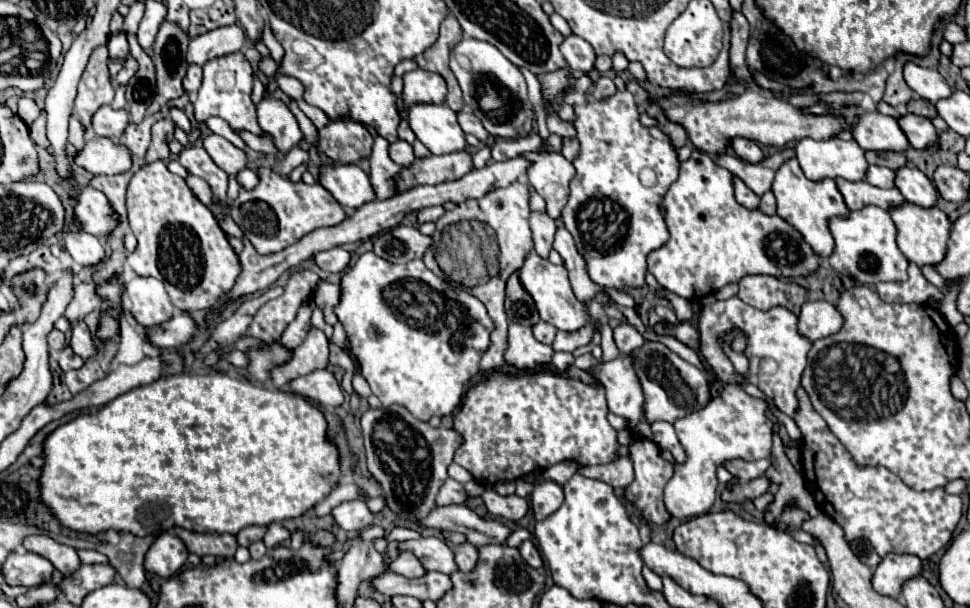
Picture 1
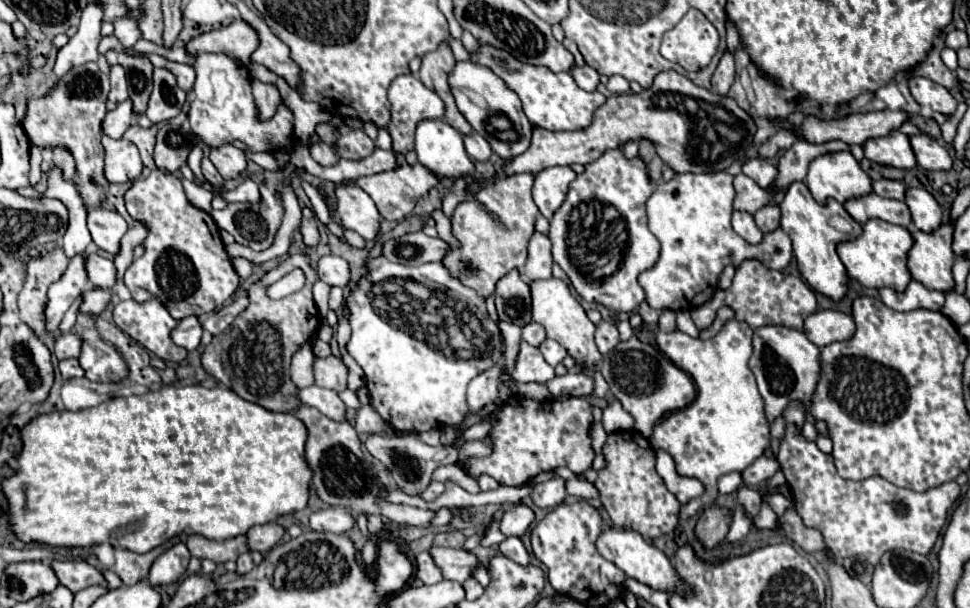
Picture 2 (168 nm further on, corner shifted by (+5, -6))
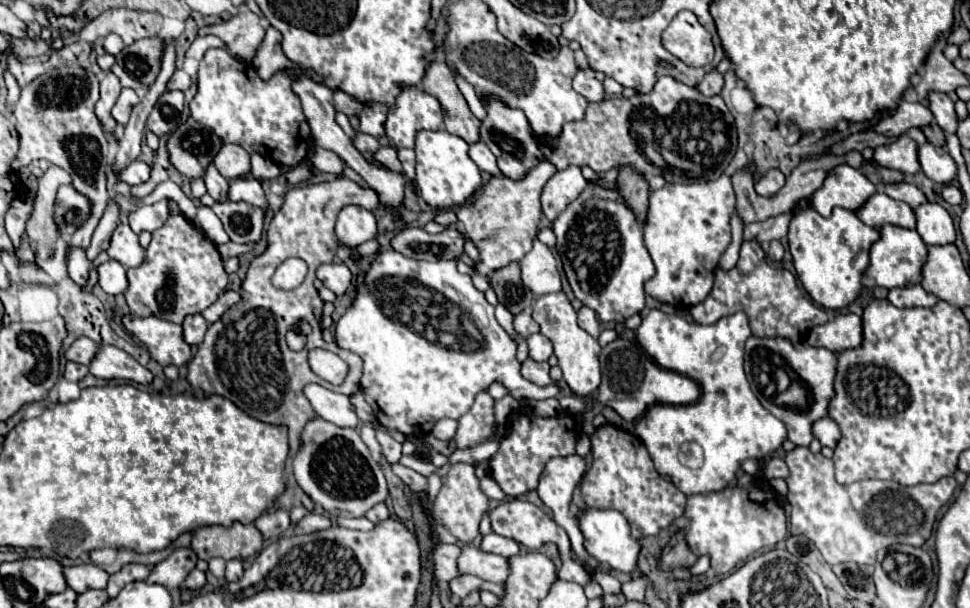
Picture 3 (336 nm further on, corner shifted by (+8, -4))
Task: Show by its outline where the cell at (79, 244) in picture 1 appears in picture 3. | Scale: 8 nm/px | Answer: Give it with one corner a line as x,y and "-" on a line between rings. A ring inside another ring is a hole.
110,259
110,261
102,263
102,265
98,265
96,271
98,271
98,283
106,293
118,295
118,293
126,291
126,287
128,287
126,271
118,261

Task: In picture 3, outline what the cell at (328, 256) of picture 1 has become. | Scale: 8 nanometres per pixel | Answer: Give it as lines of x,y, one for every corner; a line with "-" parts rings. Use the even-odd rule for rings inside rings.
342,261
320,265
316,271
316,277
322,281
324,287
334,291
336,295
344,295
352,283
352,273

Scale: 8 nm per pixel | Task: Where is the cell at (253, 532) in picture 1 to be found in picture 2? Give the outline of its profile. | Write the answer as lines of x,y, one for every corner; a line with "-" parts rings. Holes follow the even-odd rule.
265,523
265,525
255,525
249,529
247,537
249,537
249,545
251,551
259,551
259,553
267,553
273,545
279,543
279,539
285,535
285,529
279,523
-
273,539
273,545
271,545

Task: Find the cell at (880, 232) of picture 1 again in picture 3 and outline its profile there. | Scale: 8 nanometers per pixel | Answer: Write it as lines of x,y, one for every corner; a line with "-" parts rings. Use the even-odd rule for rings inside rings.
896,225
880,227
880,239
870,247
870,265
866,267
866,277
870,277
876,285
894,289
894,287
910,287
920,283
920,267
926,259
926,243
914,229
904,229

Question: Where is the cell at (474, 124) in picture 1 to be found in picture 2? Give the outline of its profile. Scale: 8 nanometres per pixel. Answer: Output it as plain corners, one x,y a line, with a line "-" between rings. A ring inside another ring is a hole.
479,133
465,137
465,149
467,149
469,157
475,161
489,161
489,157
493,153
491,145
483,137
479,137

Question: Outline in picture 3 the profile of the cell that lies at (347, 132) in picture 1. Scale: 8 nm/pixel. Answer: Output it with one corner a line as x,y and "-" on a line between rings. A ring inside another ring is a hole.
356,133
354,139
352,139
352,145
360,151
360,153
374,153
380,145
378,145
378,139
372,137
372,135
366,135
366,133

